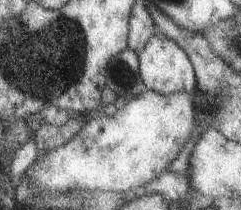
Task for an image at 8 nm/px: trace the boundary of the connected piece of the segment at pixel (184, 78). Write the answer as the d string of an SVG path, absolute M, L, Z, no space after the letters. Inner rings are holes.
M154 32L143 49L136 53L138 58L138 73L146 89L157 94L173 94L185 92L192 95L196 88L196 78L187 55L171 39L159 32Z

